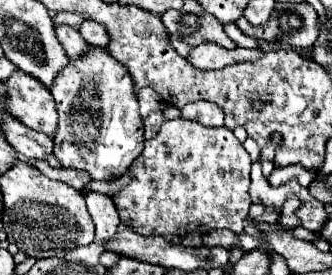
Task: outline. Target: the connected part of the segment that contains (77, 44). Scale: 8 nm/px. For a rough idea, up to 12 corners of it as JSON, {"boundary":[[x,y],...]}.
{"boundary":[[57,25],[55,35],[69,59],[79,57],[87,43],[77,29]]}

